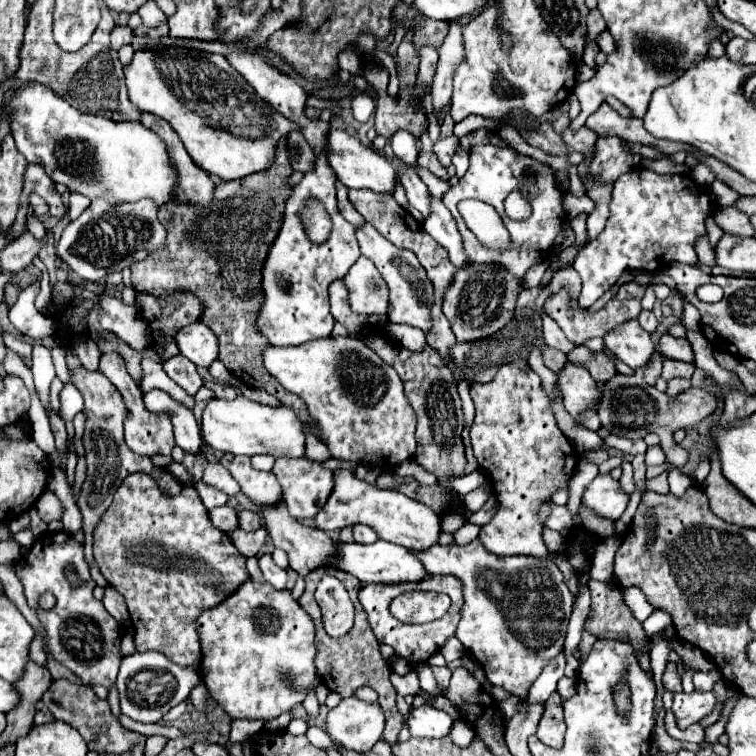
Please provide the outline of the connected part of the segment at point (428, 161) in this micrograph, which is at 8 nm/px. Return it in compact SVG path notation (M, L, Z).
M424 133L420 137L422 143L422 151L418 155L418 165L427 168L435 176L448 181L450 176L447 173L447 169L437 159L436 155L432 151L434 143L430 140L428 133Z

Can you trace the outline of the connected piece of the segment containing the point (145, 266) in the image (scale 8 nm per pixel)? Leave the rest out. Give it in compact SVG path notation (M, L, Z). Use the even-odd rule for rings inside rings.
M286 139L278 143L276 161L270 169L226 181L214 187L214 201L210 205L168 203L160 207L158 221L166 227L166 241L150 253L144 261L134 263L132 285L134 289L152 291L158 297L166 297L168 291L192 291L206 305L204 321L220 341L220 361L242 383L252 389L264 389L280 403L292 407L302 421L310 423L306 405L302 399L286 393L286 389L266 371L262 365L262 349L270 345L254 325L258 309L262 307L262 265L268 257L270 245L282 227L284 205L292 193L288 177L292 167L286 155Z

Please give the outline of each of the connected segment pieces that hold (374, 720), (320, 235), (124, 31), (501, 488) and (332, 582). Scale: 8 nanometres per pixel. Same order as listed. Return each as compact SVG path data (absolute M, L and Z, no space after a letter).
M350 697L342 699L326 717L326 733L344 749L366 753L382 737L384 713L378 703Z
M310 201L306 205L306 209L302 211L302 219L306 221L306 229L308 229L310 239L314 243L324 243L326 237L330 235L332 221L322 203Z
M116 27L110 33L110 41L112 41L114 51L118 51L122 45L130 45L132 43L132 29L130 27Z
M514 361L506 363L498 369L494 381L486 385L474 385L470 389L474 407L476 407L476 419L470 429L472 437L472 447L474 447L474 457L482 471L488 473L492 491L496 493L498 501L498 511L492 517L488 525L482 527L480 531L480 541L486 551L492 551L500 557L504 555L534 555L534 557L546 557L546 545L540 543L538 527L534 527L534 511L542 505L542 501L550 499L550 495L560 489L568 487L568 481L574 473L576 467L577 451L572 447L572 443L564 437L564 433L558 429L552 407L550 407L550 397L542 389L540 377L528 367L526 361Z
M323 576L314 597L322 609L324 631L328 635L346 635L354 625L355 609L343 583L334 576Z

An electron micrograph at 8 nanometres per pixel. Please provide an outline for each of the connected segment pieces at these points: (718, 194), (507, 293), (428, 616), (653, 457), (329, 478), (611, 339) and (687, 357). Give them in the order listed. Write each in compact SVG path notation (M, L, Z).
M714 181L714 183L710 185L710 193L712 193L712 199L714 199L718 205L722 205L722 207L734 205L734 203L740 199L740 195L738 195L734 189L730 189L726 183L722 183L722 181Z
M470 263L466 269L456 271L454 285L446 289L446 299L442 303L442 311L452 325L456 341L476 341L496 333L506 323L510 323L520 291L522 279L510 277L510 273L506 273L506 269L498 269L498 265Z
M404 593L390 604L391 614L402 623L423 624L436 621L446 615L450 607L450 597L442 593Z
M648 447L646 451L646 465L662 465L666 461L664 451L660 447Z
M286 457L276 459L274 475L284 489L284 503L296 521L314 517L322 509L322 505L326 503L326 499L330 497L330 493L334 489L334 471L330 471L330 469L322 467L322 463L316 463L310 459L286 459Z
M626 321L618 325L604 337L604 343L620 361L632 369L646 367L656 351L650 335L638 325L638 321Z
M664 334L659 340L659 349L666 357L674 357L678 361L694 361L694 353L692 347L686 338L674 338L668 334Z

